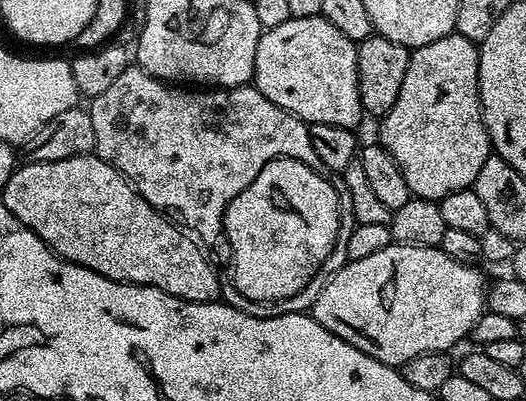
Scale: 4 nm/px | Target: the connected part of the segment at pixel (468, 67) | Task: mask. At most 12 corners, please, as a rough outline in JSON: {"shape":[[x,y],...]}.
{"shape":[[480,50],[409,52],[378,141],[413,197],[475,186],[490,156]]}

